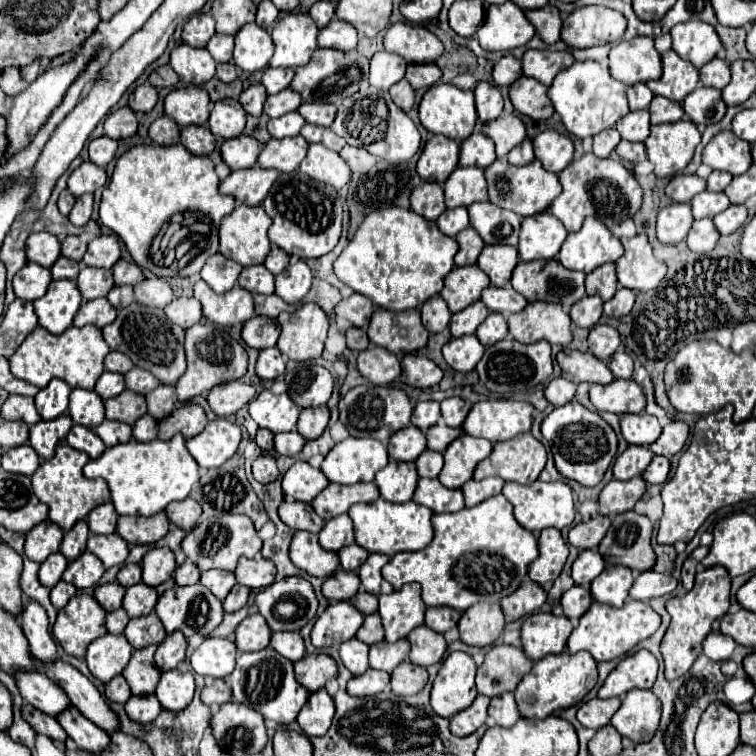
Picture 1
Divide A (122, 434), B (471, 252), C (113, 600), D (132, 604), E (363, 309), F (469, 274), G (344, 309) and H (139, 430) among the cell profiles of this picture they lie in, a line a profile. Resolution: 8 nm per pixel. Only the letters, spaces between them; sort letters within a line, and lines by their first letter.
A
B
C
D
E G
F
H

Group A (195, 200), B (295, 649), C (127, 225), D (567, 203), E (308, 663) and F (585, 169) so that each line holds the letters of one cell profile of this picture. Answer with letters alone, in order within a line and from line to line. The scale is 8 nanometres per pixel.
A C
B
D F
E

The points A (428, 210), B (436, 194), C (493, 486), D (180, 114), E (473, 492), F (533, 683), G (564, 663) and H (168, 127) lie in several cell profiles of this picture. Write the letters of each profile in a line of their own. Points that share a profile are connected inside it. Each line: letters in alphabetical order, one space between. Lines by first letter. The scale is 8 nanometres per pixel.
A B
C E
D
F G
H

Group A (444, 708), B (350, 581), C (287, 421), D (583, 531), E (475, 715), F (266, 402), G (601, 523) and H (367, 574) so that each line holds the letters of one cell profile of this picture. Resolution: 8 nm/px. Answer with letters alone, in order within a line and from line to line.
A
B
C F
D G
E
H

